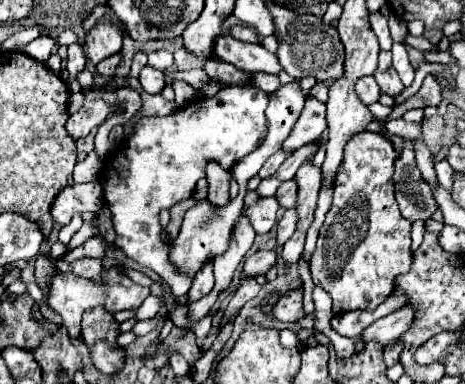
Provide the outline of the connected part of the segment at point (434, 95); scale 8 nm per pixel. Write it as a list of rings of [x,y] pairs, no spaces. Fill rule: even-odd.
[[[427,76],[423,80],[423,86],[419,88],[419,92],[415,96],[411,96],[405,104],[395,106],[395,110],[393,110],[393,114],[389,118],[401,118],[405,114],[405,110],[437,106],[439,102],[441,102],[441,88],[439,88],[439,84],[437,84],[437,80],[433,76]]]

